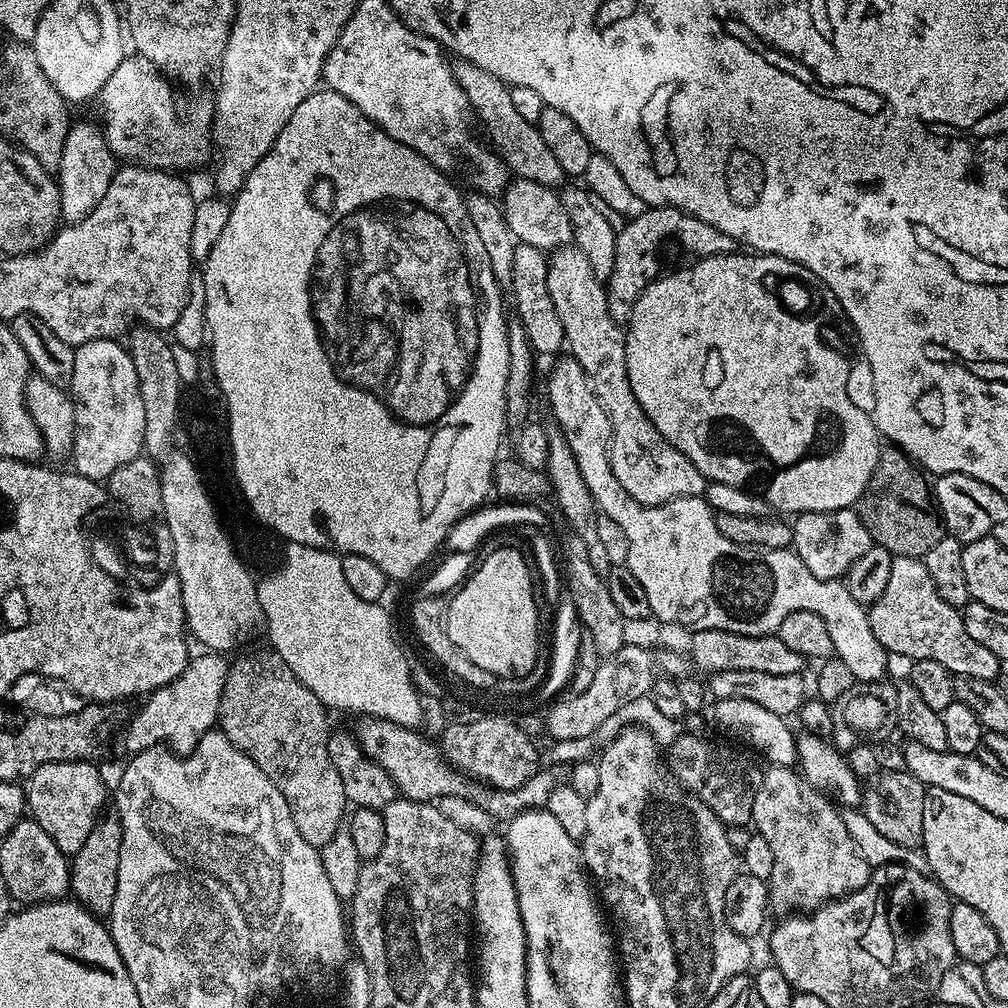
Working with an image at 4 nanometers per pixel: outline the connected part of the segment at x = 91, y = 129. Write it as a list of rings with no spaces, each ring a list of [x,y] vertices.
[[[73,123],[62,150],[62,162],[58,169],[58,189],[60,191],[60,216],[68,222],[85,220],[96,203],[106,194],[112,176],[118,167],[117,157],[113,156],[104,140],[104,133],[92,124]]]

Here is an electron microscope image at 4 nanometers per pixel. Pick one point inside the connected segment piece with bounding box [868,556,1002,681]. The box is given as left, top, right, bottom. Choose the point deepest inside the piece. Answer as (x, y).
(910, 619)

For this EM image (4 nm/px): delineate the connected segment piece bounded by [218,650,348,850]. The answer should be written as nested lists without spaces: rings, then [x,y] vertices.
[[[267,651],[231,661],[226,686],[220,699],[218,728],[226,738],[230,738],[230,742],[234,742],[234,746],[238,746],[238,750],[242,750],[242,754],[249,756],[271,778],[278,790],[282,790],[282,798],[286,798],[286,806],[290,806],[290,814],[294,818],[294,826],[298,826],[298,834],[302,834],[306,842],[319,850],[342,827],[346,816],[344,808],[348,804],[342,790],[342,778],[338,778],[338,770],[334,770],[334,762],[330,762],[328,753],[330,712],[297,678],[294,670],[286,666],[286,662],[277,652]]]

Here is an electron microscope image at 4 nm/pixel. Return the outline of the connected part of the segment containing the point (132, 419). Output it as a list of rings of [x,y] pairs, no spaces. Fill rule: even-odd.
[[[119,339],[91,340],[75,345],[74,374],[70,381],[70,395],[74,406],[74,442],[70,453],[71,467],[80,476],[97,482],[107,481],[118,466],[126,466],[135,456],[144,452],[146,414],[142,407],[142,394],[138,390],[138,374],[134,374],[134,362],[127,347]]]

